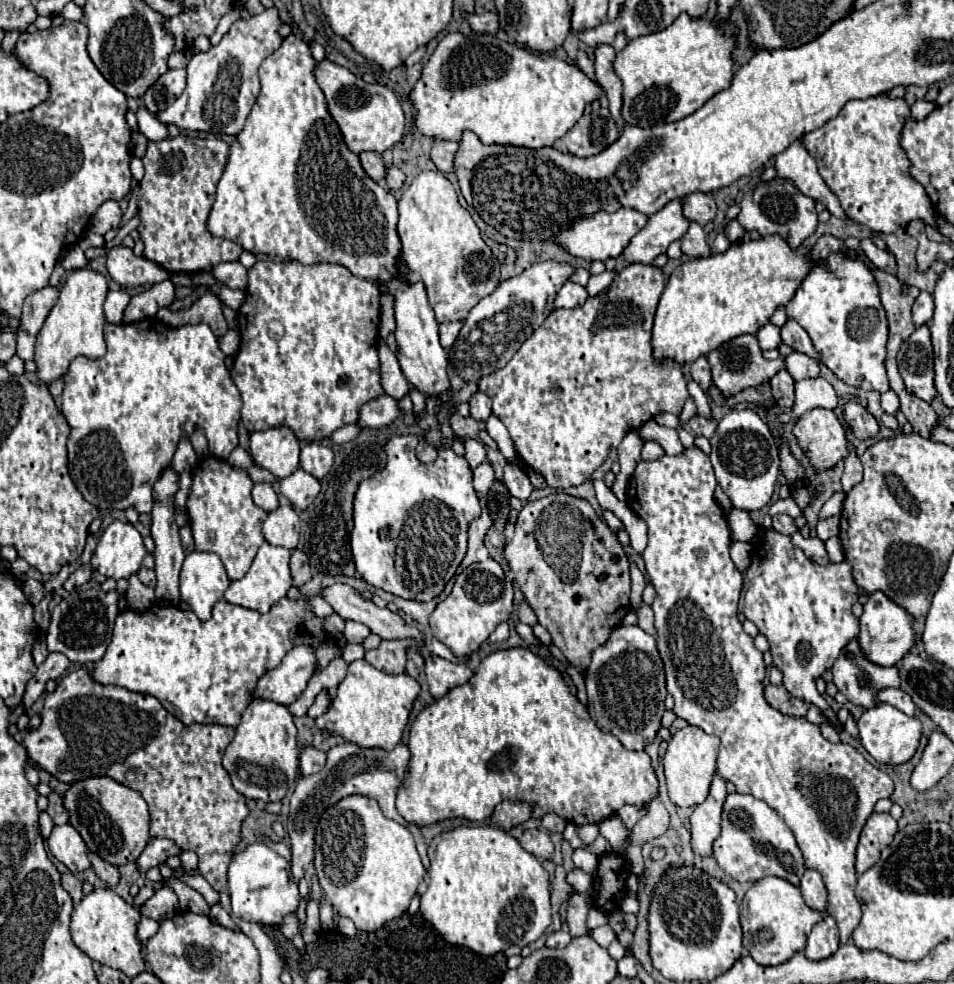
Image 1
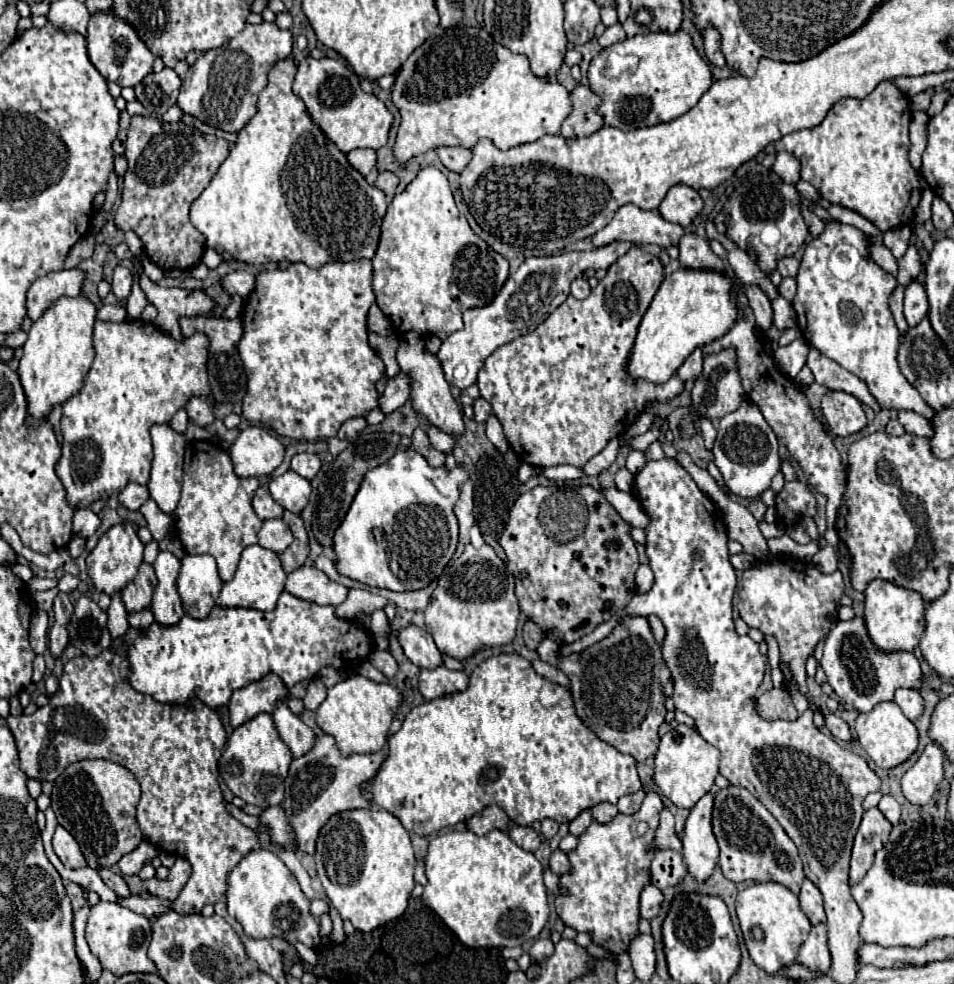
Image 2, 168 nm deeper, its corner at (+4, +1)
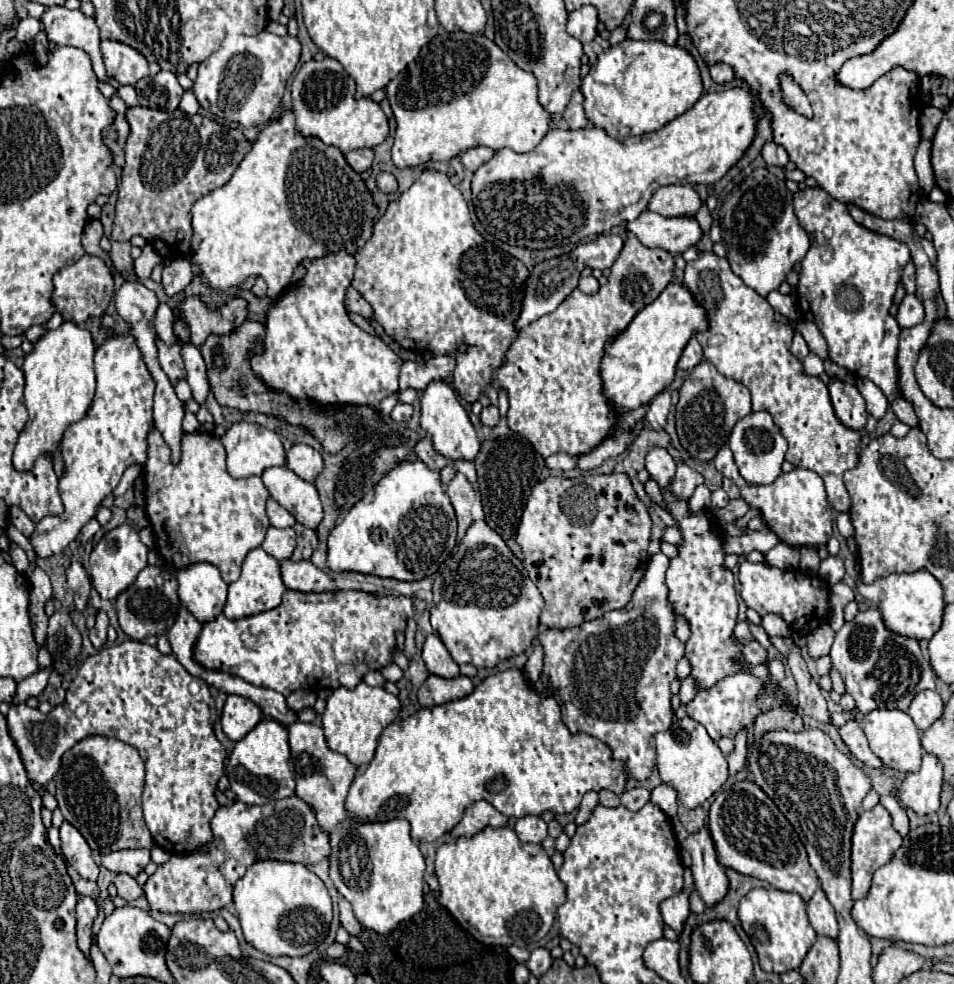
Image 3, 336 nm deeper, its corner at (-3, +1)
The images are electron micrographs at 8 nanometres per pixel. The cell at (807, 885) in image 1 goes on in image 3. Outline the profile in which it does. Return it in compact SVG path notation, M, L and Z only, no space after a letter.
M818 888L812 900L808 902L808 918L818 936L830 936L830 938L838 936L836 914L822 888Z

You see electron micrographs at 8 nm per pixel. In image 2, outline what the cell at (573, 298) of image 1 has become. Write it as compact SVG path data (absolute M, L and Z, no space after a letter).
M575 278L573 280L573 284L571 284L571 294L575 296L575 298L579 298L579 300L583 300L583 298L587 298L589 296L589 292L591 292L591 288L589 288L589 284L587 284L587 280L585 278Z

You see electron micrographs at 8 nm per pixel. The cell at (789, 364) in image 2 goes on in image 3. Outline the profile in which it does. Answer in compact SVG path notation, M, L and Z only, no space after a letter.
M794 334L794 340L792 340L792 346L790 346L790 352L798 358L798 360L804 360L810 350L808 350L808 344L804 342L804 338L800 334Z

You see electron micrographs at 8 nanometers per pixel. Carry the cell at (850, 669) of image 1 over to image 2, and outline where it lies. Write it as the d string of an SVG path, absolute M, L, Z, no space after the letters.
M853 618L847 622L837 622L825 642L821 668L827 674L827 682L835 694L859 712L871 712L875 704L889 702L897 688L921 688L921 666L913 652L881 652L871 642L863 618Z

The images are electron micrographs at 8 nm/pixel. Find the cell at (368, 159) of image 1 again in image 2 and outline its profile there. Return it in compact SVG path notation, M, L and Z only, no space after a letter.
M357 148L357 150L351 150L347 154L347 160L349 160L349 164L357 172L361 172L363 176L367 176L371 172L371 168L375 166L377 156L375 156L375 150L361 150L361 148Z

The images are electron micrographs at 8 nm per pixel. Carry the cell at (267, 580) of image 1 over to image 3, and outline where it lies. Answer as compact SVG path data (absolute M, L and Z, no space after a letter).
M254 548L248 552L248 556L242 564L240 578L228 586L228 600L224 606L224 616L226 618L244 618L244 616L272 610L280 604L284 592L286 592L286 586L282 582L280 562L274 556L270 556L266 550Z

